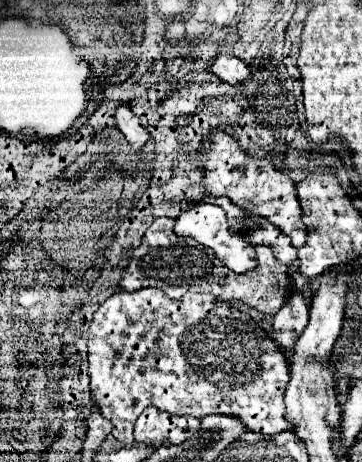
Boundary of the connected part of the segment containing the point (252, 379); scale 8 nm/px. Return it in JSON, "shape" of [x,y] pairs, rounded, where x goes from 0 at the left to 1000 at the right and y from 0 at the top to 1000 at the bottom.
{"shape":[[[390,623],[378,632],[323,632],[307,645],[296,645],[273,671],[257,684],[251,710],[246,710],[246,823],[251,823],[251,853],[257,866],[273,883],[273,892],[285,896],[285,905],[312,913],[312,944],[340,961],[340,965],[362,965],[373,957],[367,948],[367,926],[373,926],[373,909],[384,905],[384,896],[406,883],[406,879],[434,879],[439,887],[456,887],[467,896],[522,896],[539,905],[566,905],[577,896],[622,896],[622,900],[649,900],[682,931],[693,935],[721,935],[721,939],[771,939],[782,931],[804,931],[804,918],[787,909],[787,874],[782,874],[782,848],[793,840],[793,823],[798,823],[798,788],[793,775],[782,771],[776,753],[738,727],[738,719],[704,697],[693,693],[682,680],[660,675],[655,667],[599,654],[594,641],[583,636],[511,636],[511,649],[472,649],[456,641],[456,632],[439,632],[439,623]]]}

